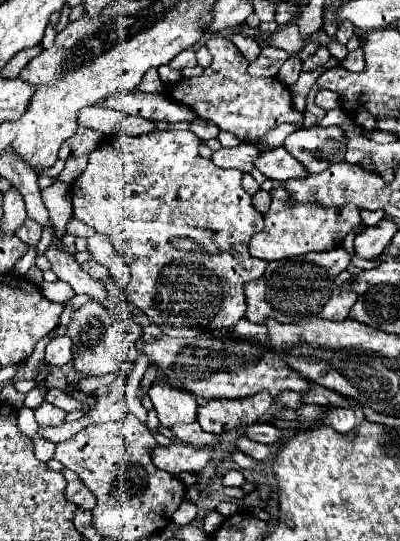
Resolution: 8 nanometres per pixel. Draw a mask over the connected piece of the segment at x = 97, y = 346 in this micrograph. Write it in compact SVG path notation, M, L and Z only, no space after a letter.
M91 301L75 311L73 321L67 327L67 335L71 337L73 343L75 371L89 375L89 377L101 377L111 371L117 371L119 365L123 363L123 357L131 349L131 345L141 339L137 325L131 327L127 323L127 327L125 327L125 323L113 319L109 315L109 311L105 311L105 307L101 307L101 303L97 303L97 301Z

